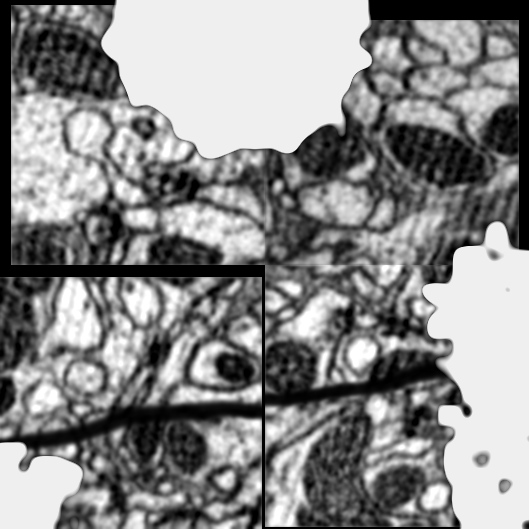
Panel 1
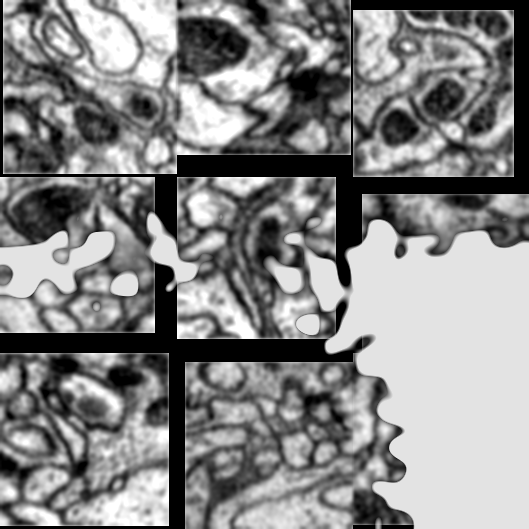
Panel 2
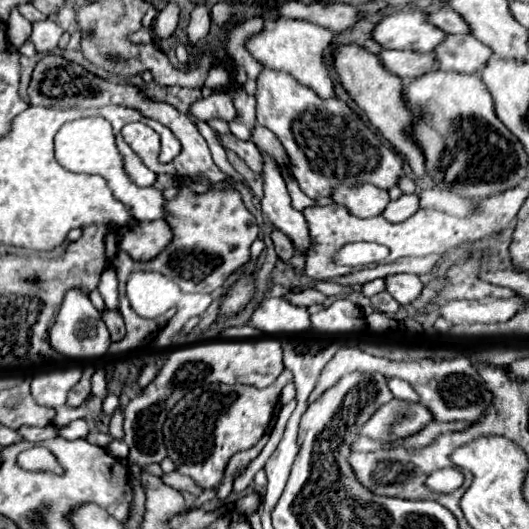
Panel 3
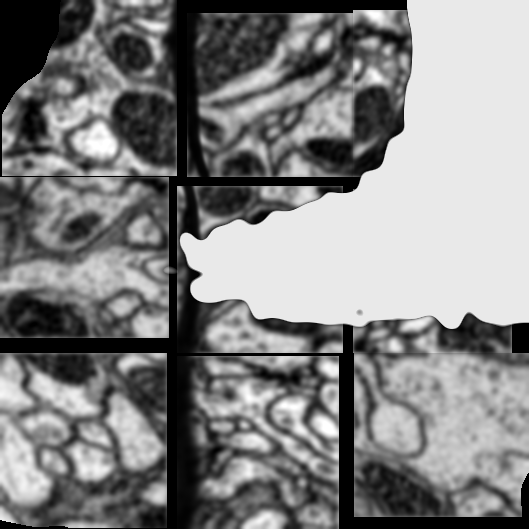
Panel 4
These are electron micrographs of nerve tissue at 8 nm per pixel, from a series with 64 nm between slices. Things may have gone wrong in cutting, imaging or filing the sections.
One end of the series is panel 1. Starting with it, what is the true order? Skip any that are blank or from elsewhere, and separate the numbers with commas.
1, 4, 3, 2

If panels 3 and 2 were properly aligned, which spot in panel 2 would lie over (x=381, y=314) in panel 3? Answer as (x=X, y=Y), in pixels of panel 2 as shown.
(x=319, y=422)

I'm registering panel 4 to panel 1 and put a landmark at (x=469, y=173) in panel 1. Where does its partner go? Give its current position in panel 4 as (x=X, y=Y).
(x=33, y=310)

